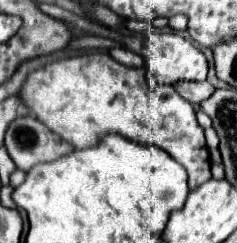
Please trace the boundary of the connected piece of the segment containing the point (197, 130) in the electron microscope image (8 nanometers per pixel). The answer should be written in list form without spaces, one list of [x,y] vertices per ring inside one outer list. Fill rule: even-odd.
[[[102,52],[62,58],[30,72],[18,98],[30,108],[34,118],[74,148],[90,148],[104,134],[120,134],[134,142],[154,144],[172,154],[186,168],[190,190],[212,178],[204,130],[196,122],[192,104],[172,86],[158,84],[146,66],[128,68]]]

